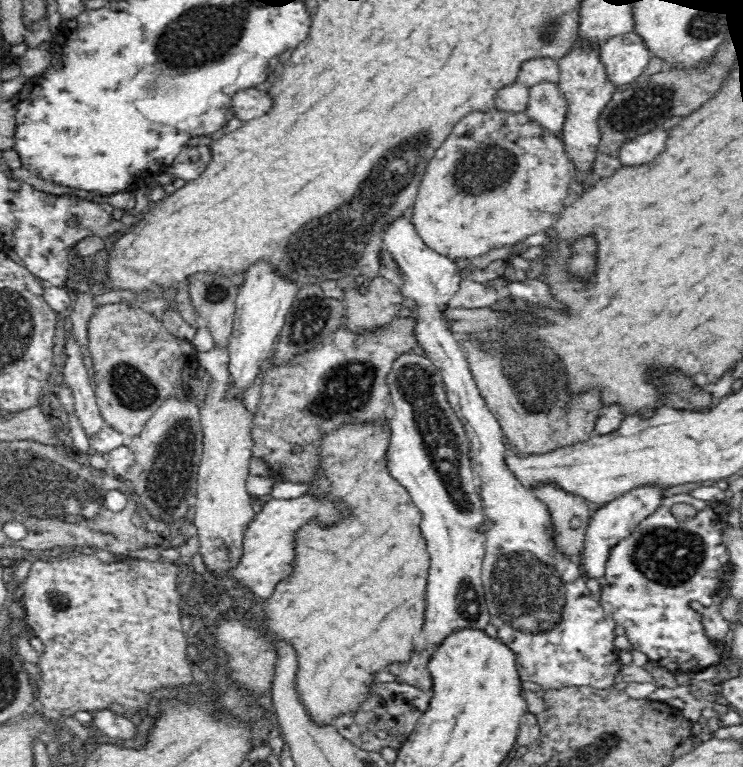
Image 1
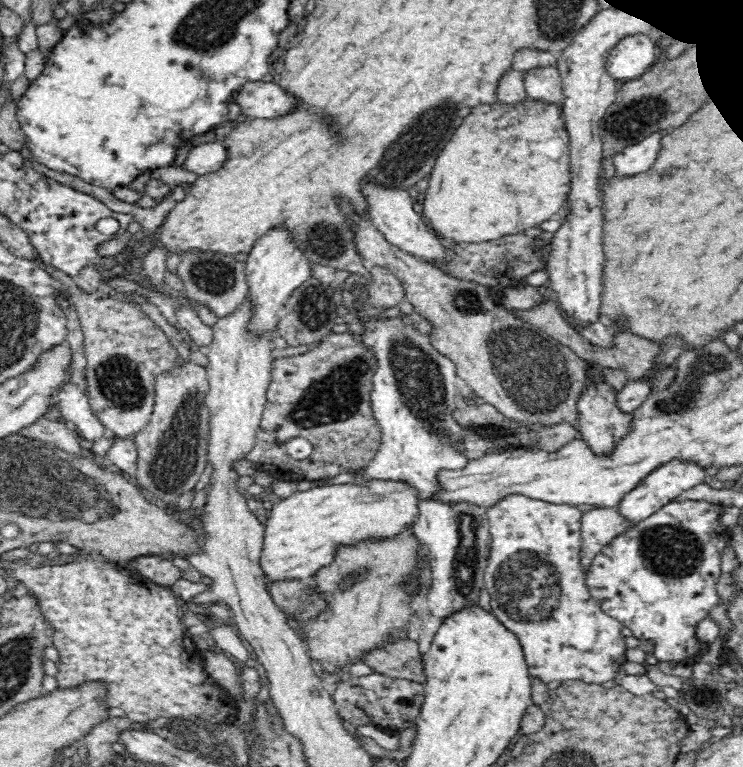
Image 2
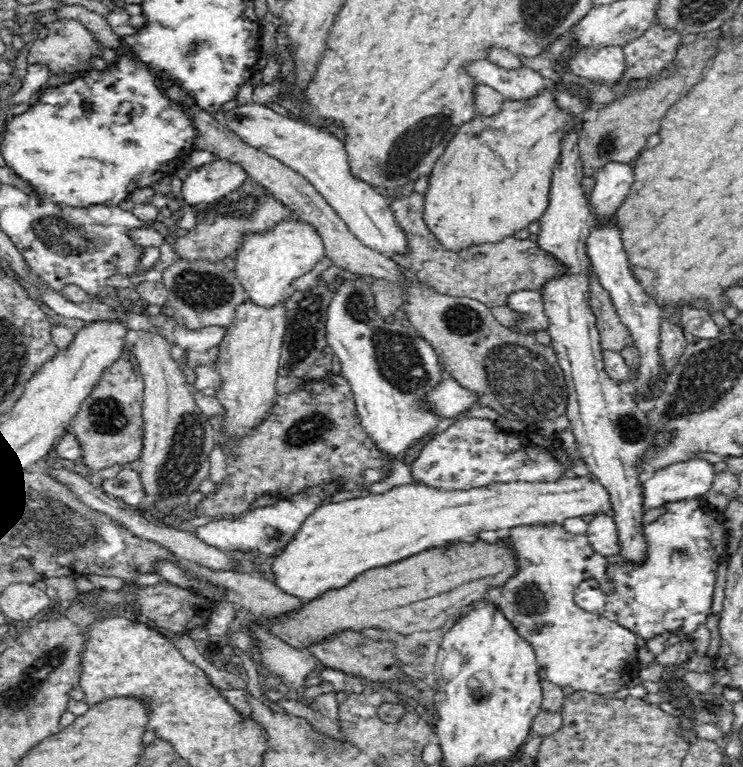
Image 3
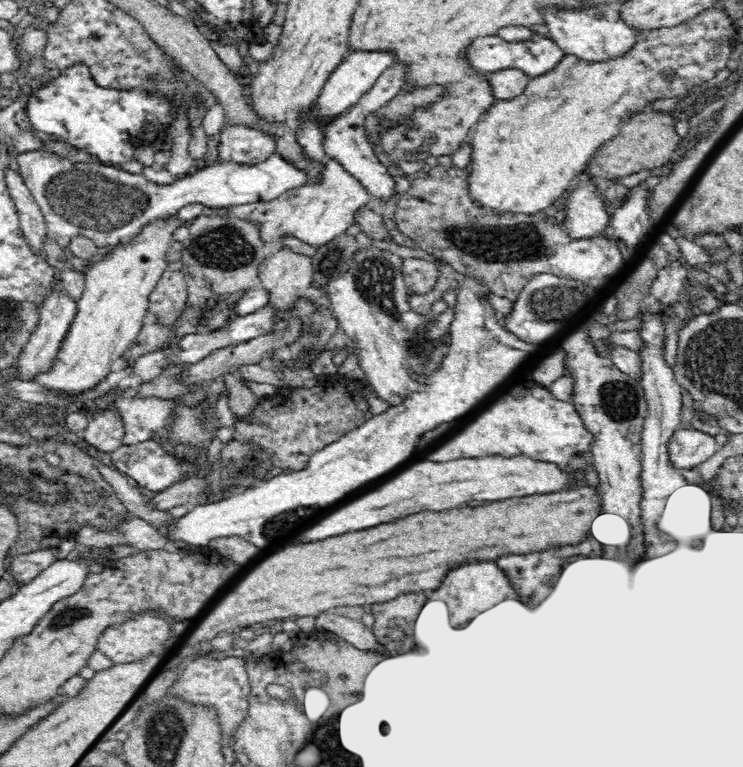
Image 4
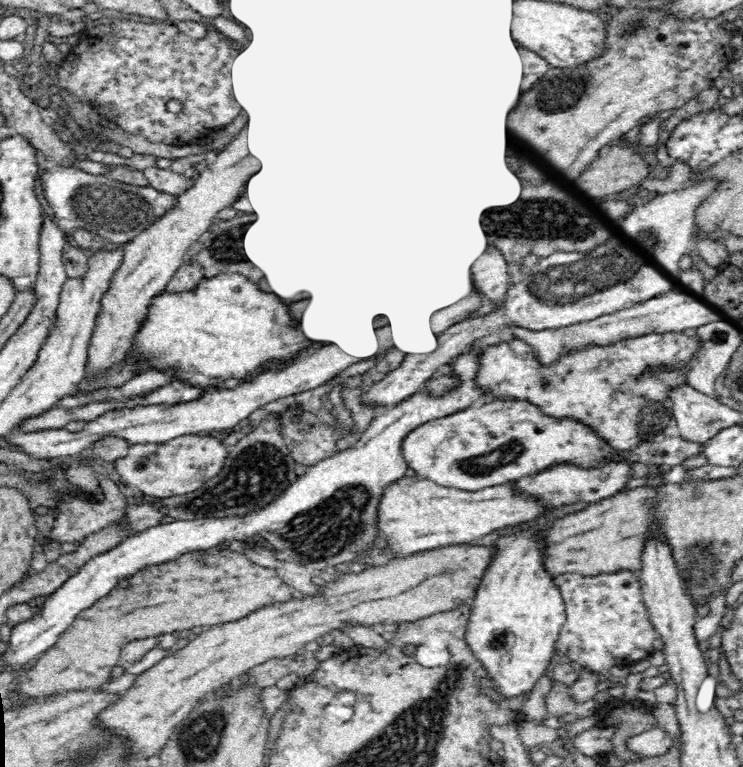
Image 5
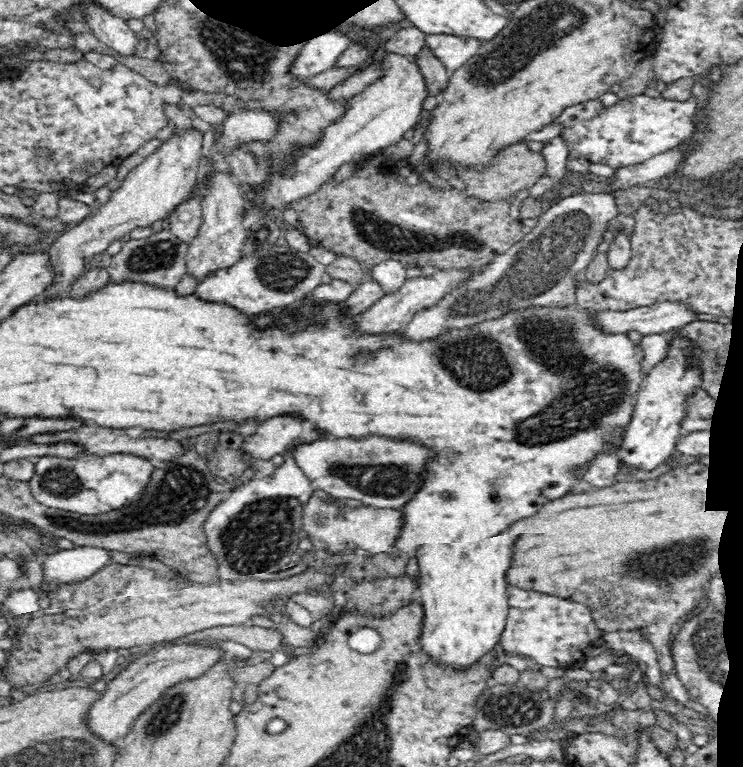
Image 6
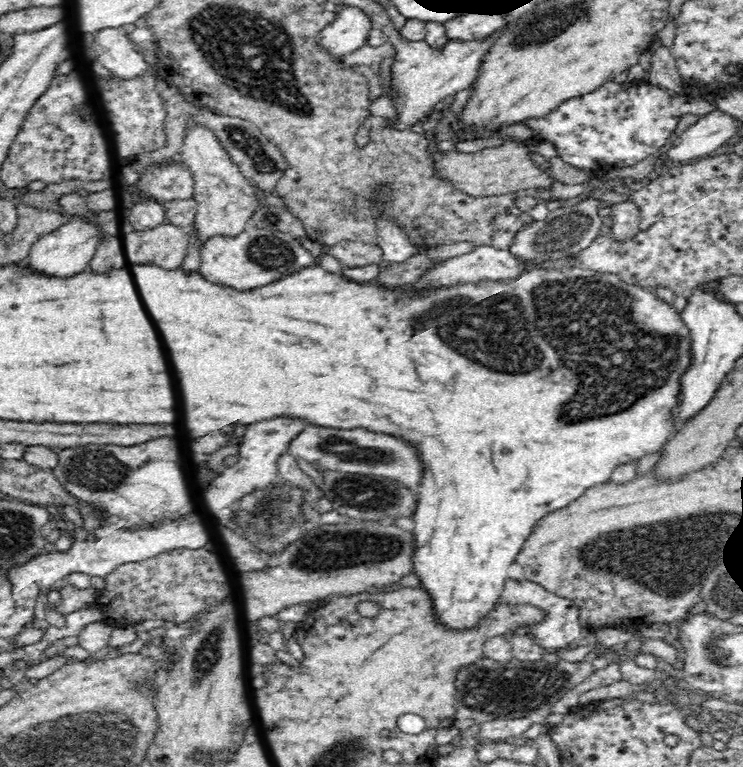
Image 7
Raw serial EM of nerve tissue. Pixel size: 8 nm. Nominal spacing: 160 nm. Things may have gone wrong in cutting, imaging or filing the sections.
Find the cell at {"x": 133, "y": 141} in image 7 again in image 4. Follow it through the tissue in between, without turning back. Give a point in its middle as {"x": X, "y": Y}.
{"x": 91, "y": 31}

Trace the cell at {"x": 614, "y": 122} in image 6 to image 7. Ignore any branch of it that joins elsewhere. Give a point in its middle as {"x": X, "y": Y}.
{"x": 619, "y": 125}

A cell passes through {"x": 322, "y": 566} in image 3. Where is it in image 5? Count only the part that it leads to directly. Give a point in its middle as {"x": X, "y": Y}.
{"x": 417, "y": 516}

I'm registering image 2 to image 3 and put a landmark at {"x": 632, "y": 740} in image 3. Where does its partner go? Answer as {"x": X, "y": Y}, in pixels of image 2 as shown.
{"x": 622, "y": 728}

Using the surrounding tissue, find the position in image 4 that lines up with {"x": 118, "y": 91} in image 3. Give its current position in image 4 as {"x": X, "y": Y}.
{"x": 140, "y": 59}

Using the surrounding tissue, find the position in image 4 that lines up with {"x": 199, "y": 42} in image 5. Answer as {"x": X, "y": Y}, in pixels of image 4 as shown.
{"x": 185, "y": 32}

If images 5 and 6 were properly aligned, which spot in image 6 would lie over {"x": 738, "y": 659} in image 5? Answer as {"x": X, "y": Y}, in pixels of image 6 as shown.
{"x": 678, "y": 669}

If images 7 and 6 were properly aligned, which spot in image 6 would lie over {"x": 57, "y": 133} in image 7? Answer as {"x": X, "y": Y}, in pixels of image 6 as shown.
{"x": 22, "y": 146}

